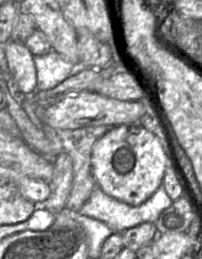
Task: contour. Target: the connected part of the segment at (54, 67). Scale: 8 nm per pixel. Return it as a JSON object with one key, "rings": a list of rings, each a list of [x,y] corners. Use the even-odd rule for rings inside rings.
{"rings":[[[53,49],[45,55],[35,55],[37,90],[49,90],[71,76],[77,66],[64,59]]]}

